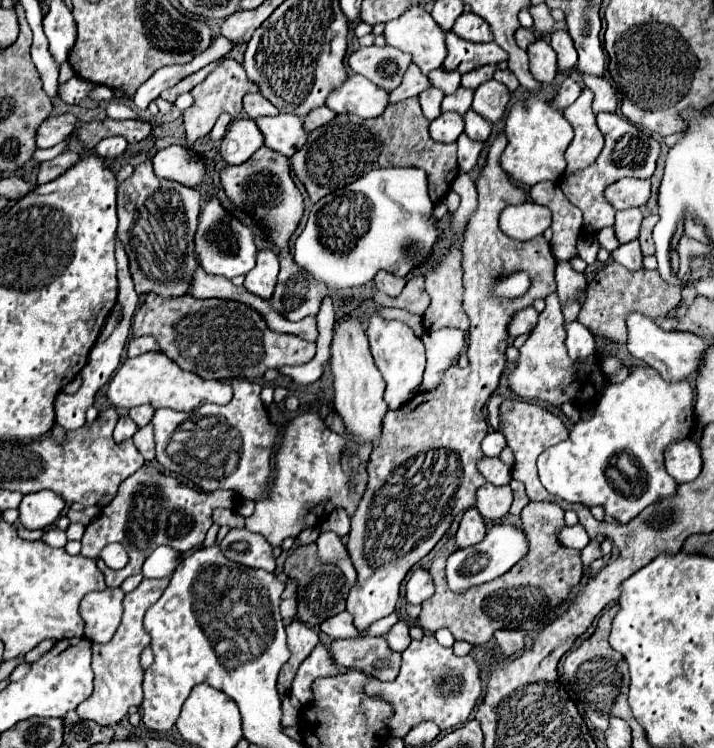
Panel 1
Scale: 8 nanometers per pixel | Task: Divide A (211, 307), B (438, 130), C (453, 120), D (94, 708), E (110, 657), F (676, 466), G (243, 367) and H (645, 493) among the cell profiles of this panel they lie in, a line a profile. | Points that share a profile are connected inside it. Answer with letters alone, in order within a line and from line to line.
A G
B C
D E
F
H

